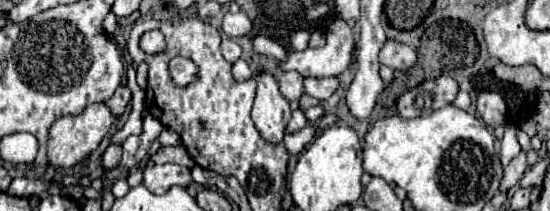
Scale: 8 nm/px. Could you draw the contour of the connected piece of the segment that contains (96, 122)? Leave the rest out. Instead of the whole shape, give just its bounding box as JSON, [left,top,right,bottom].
[48,103,114,167]

